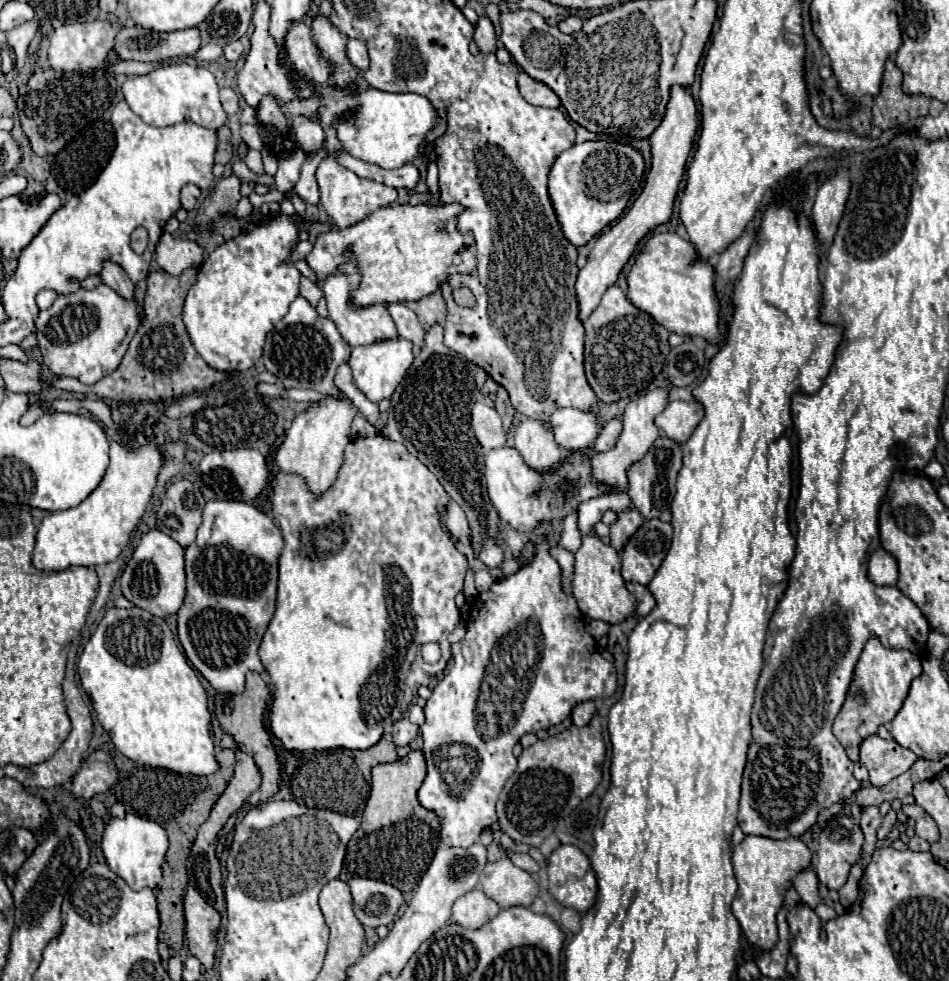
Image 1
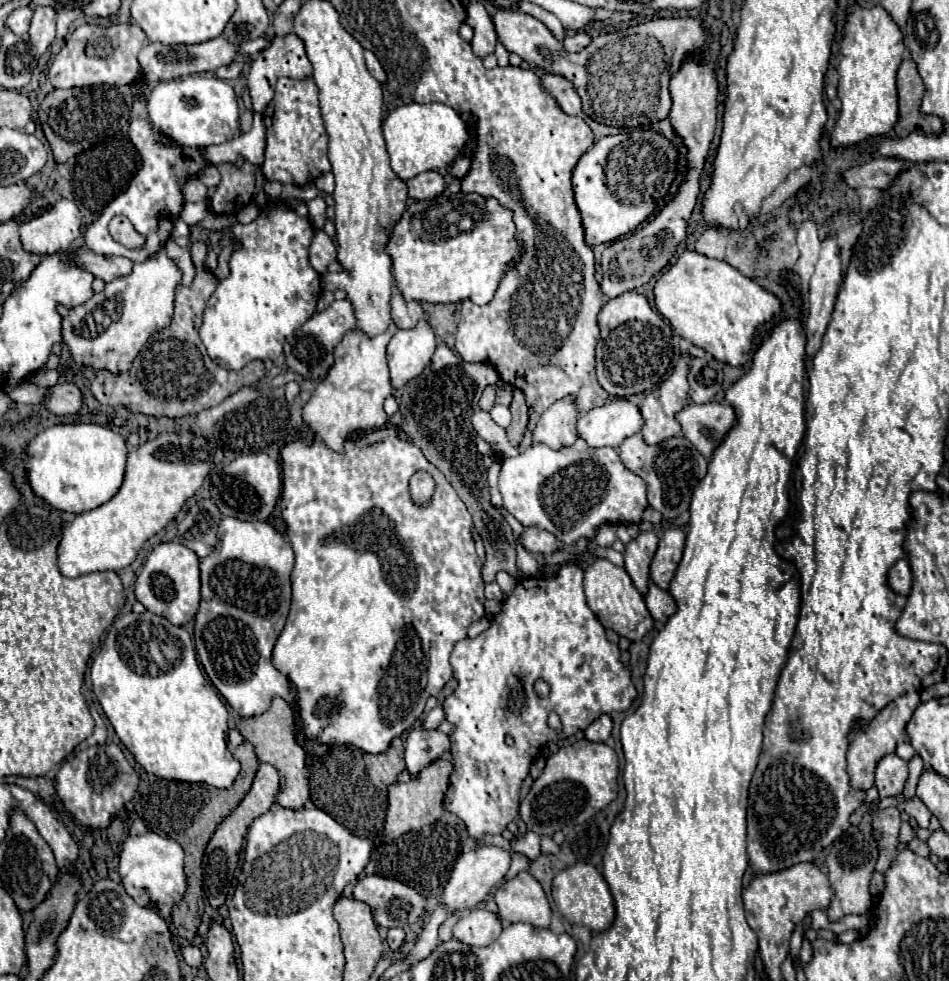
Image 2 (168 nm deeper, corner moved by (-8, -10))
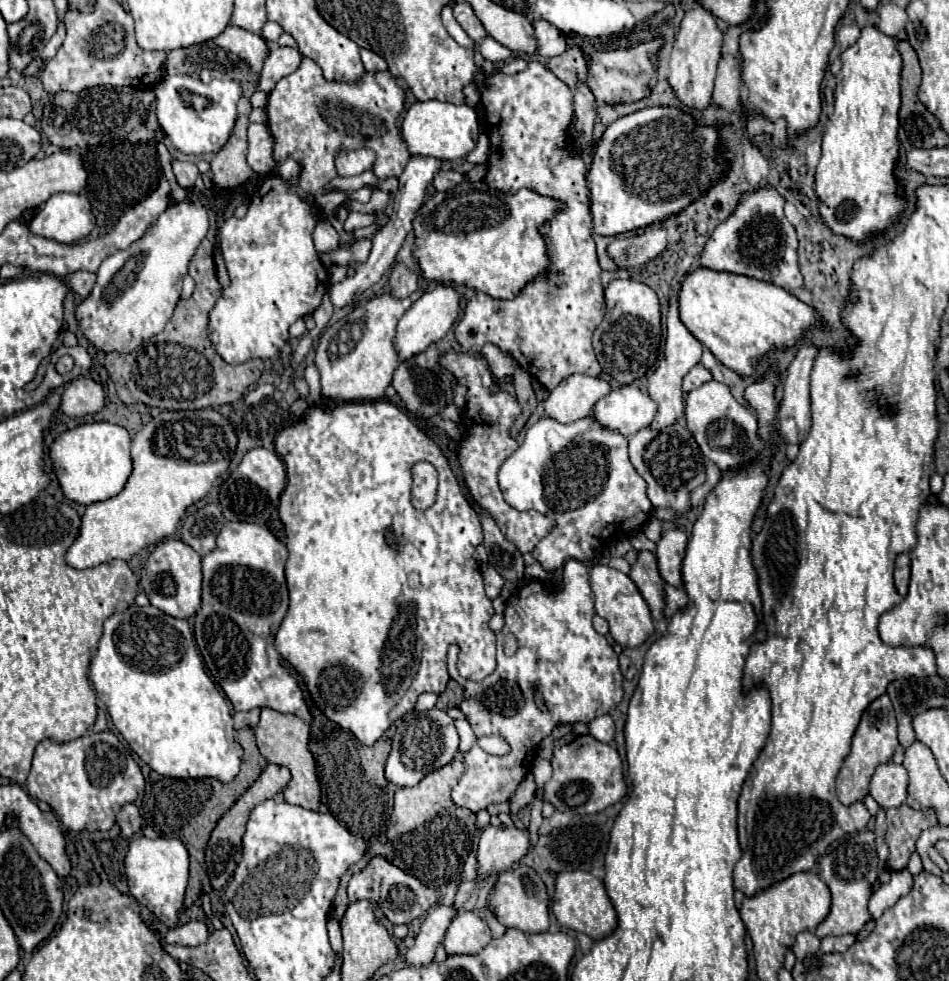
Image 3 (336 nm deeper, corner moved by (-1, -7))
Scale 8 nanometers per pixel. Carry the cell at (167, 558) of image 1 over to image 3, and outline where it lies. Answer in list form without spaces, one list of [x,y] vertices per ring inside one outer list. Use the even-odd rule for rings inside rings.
[[[167,539],[155,547],[141,571],[141,587],[151,605],[179,619],[195,615],[201,607],[201,555],[179,539]]]

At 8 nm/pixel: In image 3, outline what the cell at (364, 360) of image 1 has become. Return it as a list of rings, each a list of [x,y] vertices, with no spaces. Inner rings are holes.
[[[439,283],[435,289],[423,293],[413,305],[411,309],[401,317],[399,325],[397,325],[397,351],[401,361],[409,359],[421,351],[425,351],[433,341],[437,343],[439,339],[443,339],[449,329],[453,329],[457,317],[459,317],[459,303],[463,299],[463,293],[457,291],[453,285],[447,283]]]

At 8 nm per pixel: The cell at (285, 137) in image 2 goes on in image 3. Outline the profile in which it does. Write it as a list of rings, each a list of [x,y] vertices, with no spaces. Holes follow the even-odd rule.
[[[303,57],[299,69],[283,77],[275,89],[269,93],[267,103],[267,125],[275,137],[273,157],[279,163],[287,155],[293,155],[303,167],[301,171],[301,189],[313,197],[325,195],[331,179],[337,177],[335,157],[337,151],[353,149],[371,149],[375,153],[373,173],[377,179],[399,177],[409,161],[405,143],[401,141],[397,119],[405,107],[405,91],[395,85],[395,79],[385,85],[381,75],[363,73],[355,83],[329,81],[323,77],[321,67]]]

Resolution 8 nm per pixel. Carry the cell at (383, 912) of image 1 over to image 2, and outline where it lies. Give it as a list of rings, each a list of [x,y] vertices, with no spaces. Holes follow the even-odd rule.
[[[366,876],[354,886],[354,898],[372,908],[374,922],[386,928],[404,928],[424,914],[424,896],[414,888],[382,876]]]

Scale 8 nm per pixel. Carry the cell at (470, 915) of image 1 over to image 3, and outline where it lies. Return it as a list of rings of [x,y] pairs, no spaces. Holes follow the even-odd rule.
[[[475,911],[457,913],[457,917],[451,921],[447,935],[445,935],[445,951],[447,955],[457,953],[479,953],[487,943],[491,941],[491,931],[487,923],[479,917]]]

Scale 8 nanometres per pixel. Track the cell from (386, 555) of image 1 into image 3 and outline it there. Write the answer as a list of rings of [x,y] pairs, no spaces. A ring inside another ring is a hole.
[[[379,399],[379,401],[369,401],[369,403],[339,403],[331,409],[321,409],[321,407],[309,407],[303,413],[303,419],[297,425],[285,427],[277,439],[275,439],[275,451],[283,457],[285,467],[287,467],[287,487],[281,493],[281,503],[279,503],[279,515],[285,525],[287,533],[287,549],[289,549],[289,559],[287,559],[287,587],[289,587],[289,611],[275,635],[275,645],[277,651],[287,659],[295,671],[305,679],[307,691],[313,699],[317,701],[317,707],[325,711],[325,715],[341,725],[343,729],[353,731],[353,735],[363,743],[363,745],[373,745],[393,723],[391,711],[399,703],[399,699],[409,695],[407,699],[413,699],[424,692],[443,693],[449,681],[447,673],[447,647],[451,643],[457,643],[463,653],[469,657],[461,657],[461,675],[465,679],[473,681],[473,641],[479,645],[479,653],[491,653],[491,671],[495,669],[495,633],[489,629],[489,619],[495,613],[491,599],[485,595],[483,589],[483,577],[479,571],[479,563],[473,559],[475,547],[483,541],[481,533],[481,521],[473,505],[467,501],[465,493],[461,491],[449,461],[445,453],[435,445],[435,441],[425,433],[425,429],[419,425],[417,419],[413,419],[407,411],[401,407]],[[417,461],[429,461],[435,465],[439,471],[439,491],[437,491],[437,501],[425,511],[419,511],[411,505],[411,467]]]

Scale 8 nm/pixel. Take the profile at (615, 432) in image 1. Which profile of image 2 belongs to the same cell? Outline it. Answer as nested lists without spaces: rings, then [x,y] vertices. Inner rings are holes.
[[[634,434],[620,444],[618,452],[620,452],[622,464],[646,482],[648,506],[658,510],[662,518],[668,522],[674,522],[682,512],[688,510],[692,488],[698,484],[700,478],[706,476],[708,460],[686,438],[680,438],[680,436],[668,438],[656,446],[648,446],[644,444],[642,434]]]

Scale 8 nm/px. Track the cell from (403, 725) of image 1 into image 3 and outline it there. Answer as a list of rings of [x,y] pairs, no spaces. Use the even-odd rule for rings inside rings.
[[[443,709],[429,711],[409,711],[397,721],[393,735],[393,749],[387,757],[385,777],[397,787],[415,787],[425,775],[449,765],[457,755],[459,735],[455,729],[455,719],[451,719]]]

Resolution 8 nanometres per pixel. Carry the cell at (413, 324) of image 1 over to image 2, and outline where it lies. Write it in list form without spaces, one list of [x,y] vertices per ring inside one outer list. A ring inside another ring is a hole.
[[[400,294],[392,296],[392,320],[398,328],[416,328],[416,324],[424,318],[420,302],[406,302]]]

